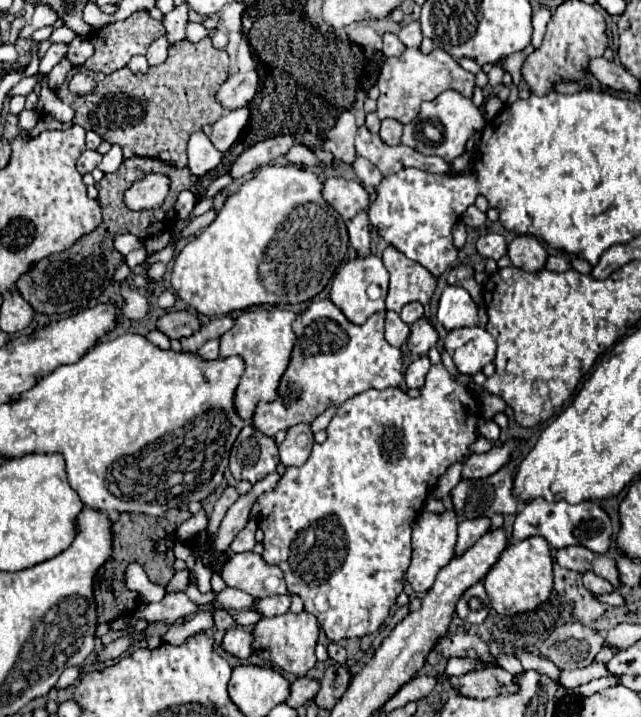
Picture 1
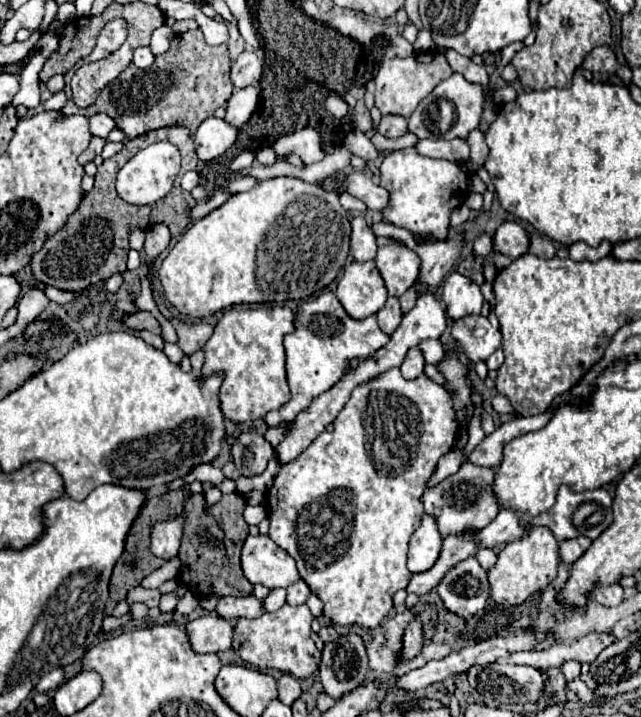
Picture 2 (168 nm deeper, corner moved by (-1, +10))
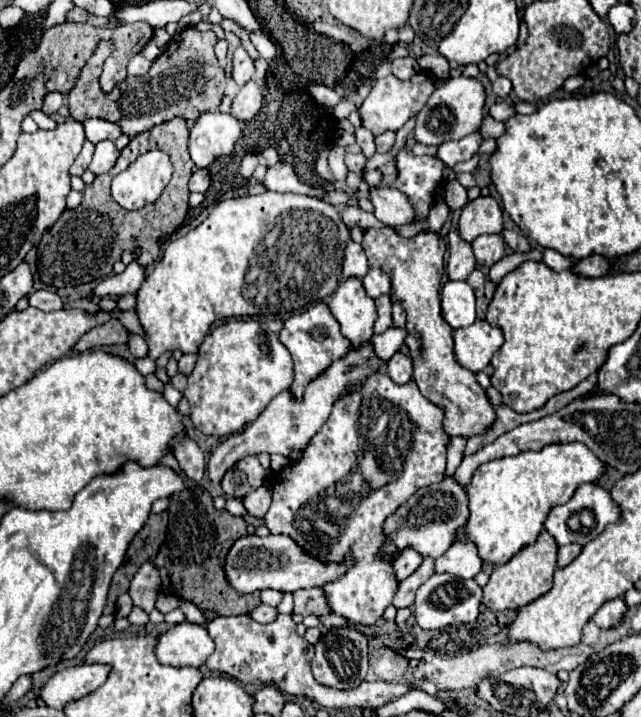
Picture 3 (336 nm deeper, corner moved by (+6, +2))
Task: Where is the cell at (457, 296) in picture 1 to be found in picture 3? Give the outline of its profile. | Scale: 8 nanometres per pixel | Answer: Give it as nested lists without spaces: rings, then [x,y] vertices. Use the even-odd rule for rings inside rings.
[[[448,280],[440,290],[442,316],[456,330],[462,326],[470,326],[476,320],[474,308],[474,290],[466,282]]]

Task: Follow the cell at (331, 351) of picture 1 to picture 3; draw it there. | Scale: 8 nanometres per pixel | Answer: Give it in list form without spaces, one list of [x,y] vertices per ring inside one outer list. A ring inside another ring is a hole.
[[[318,302],[316,306],[304,310],[304,312],[292,314],[284,322],[284,328],[280,332],[280,342],[288,348],[288,352],[292,354],[292,360],[294,360],[294,384],[290,390],[296,400],[304,398],[306,386],[312,380],[316,380],[320,374],[324,374],[332,366],[334,360],[348,356],[348,352],[352,350],[352,342],[342,336],[340,324],[336,322],[336,318],[332,316],[330,308],[324,302]]]

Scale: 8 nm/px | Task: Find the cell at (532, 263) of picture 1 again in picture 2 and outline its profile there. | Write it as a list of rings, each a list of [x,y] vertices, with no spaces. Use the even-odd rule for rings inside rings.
[[[505,222],[493,234],[493,250],[515,260],[529,250],[529,236],[517,222]]]

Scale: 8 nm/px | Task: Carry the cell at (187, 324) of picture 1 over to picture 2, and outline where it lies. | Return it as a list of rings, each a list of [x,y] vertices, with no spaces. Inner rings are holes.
[[[135,312],[135,314],[125,314],[121,318],[121,322],[129,328],[129,330],[135,330],[135,332],[141,332],[141,330],[149,330],[153,334],[161,334],[161,326],[157,322],[157,318],[149,312]]]

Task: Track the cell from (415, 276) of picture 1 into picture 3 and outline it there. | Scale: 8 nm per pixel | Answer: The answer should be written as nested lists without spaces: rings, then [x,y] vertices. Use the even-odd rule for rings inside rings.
[[[372,268],[368,270],[368,274],[362,278],[362,284],[366,288],[366,294],[370,298],[378,298],[378,296],[390,296],[392,294],[392,282],[390,282],[390,274],[386,274],[380,268]]]

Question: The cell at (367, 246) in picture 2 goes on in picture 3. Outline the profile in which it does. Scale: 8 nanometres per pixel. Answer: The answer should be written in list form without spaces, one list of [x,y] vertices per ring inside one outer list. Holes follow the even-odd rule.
[[[350,240],[348,246],[346,246],[346,250],[344,250],[342,276],[344,278],[350,278],[350,276],[362,278],[366,272],[368,272],[368,260],[366,260],[364,248],[362,248],[362,244],[356,244],[356,242]]]

